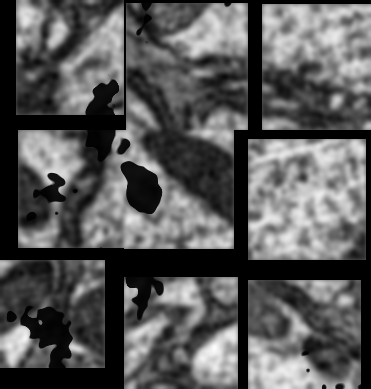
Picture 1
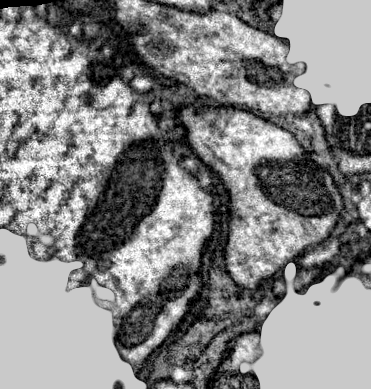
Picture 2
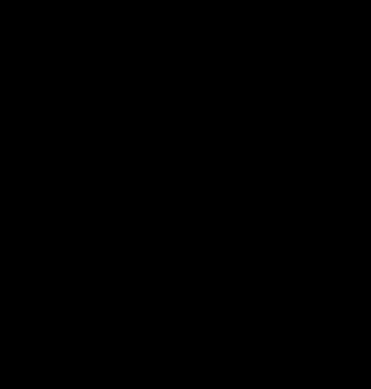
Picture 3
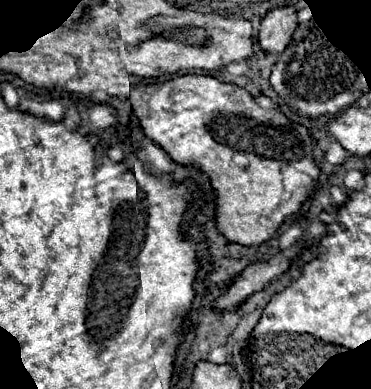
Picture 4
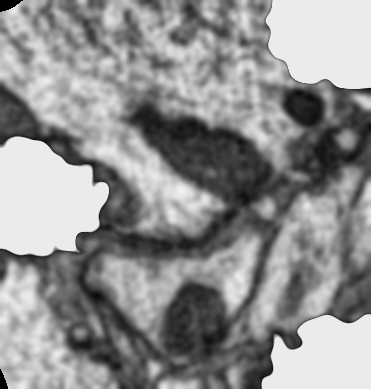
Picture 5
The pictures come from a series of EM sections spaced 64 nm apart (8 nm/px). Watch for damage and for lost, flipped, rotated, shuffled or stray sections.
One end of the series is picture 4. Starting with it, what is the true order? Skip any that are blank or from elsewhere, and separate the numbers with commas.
4, 1, 2, 5

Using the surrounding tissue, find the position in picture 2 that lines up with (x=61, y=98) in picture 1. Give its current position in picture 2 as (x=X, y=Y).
(x=114, y=20)

